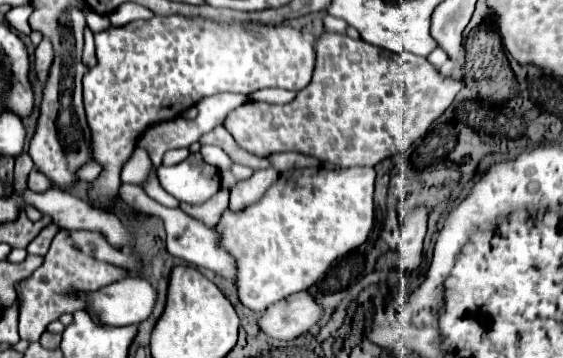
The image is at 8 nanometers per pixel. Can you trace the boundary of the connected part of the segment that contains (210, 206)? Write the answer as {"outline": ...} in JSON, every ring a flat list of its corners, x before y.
{"outline":[[220,189,218,195,214,195,214,199,208,199,204,205,186,205,186,203,180,203,180,209,184,213,188,213,190,217,202,221,204,225,216,225,220,221,220,215,224,213,224,209,228,207,228,189]]}

